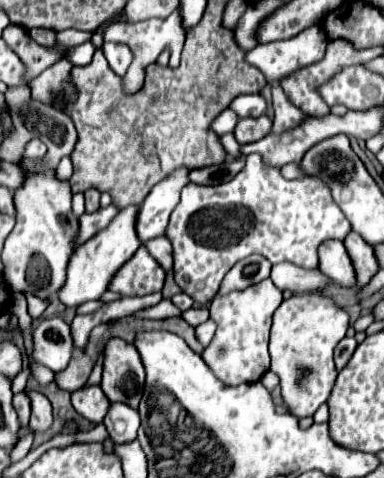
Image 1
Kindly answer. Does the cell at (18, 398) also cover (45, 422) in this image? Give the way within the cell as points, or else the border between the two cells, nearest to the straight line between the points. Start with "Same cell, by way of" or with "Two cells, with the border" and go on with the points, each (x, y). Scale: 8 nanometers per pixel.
Two cells, with the border (24, 392), (27, 394), (28, 400), (31, 404), (31, 416), (28, 424), (29, 431)

